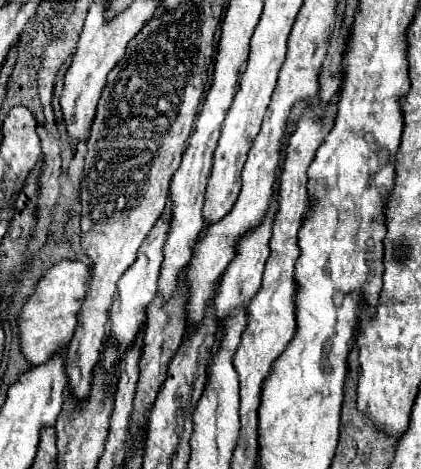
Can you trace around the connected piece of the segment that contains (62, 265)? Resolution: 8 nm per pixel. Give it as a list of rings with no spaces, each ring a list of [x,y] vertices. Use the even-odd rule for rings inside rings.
[[[63,260],[53,264],[37,282],[35,292],[29,296],[29,300],[25,302],[25,306],[17,316],[19,352],[29,364],[33,366],[43,364],[59,348],[67,348],[77,326],[77,312],[89,290],[89,278],[91,278],[89,264],[77,260]]]

